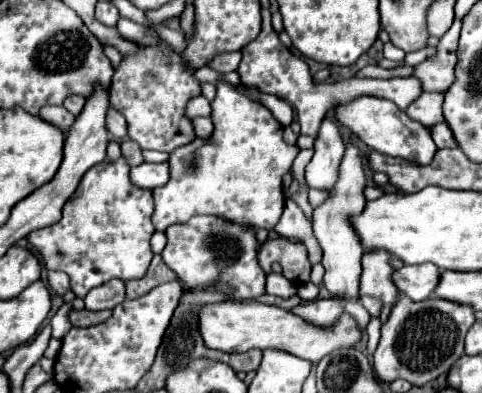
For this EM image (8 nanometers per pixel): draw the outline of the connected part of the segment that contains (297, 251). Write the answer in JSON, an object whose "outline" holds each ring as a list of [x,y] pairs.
{"outline":[[[275,236],[259,246],[259,266],[265,274],[271,272],[273,262],[281,264],[283,276],[293,280],[295,284],[309,282],[311,264],[307,260],[307,248],[301,242],[291,242],[289,238]]]}

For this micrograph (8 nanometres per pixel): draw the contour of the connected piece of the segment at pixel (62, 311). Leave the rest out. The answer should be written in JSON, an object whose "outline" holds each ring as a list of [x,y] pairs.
{"outline":[[[63,304],[55,314],[53,314],[53,318],[51,318],[51,326],[53,326],[53,338],[57,338],[57,340],[61,340],[67,332],[69,332],[69,328],[71,328],[71,324],[69,324],[69,320],[67,320],[67,312],[71,310],[71,304]]]}

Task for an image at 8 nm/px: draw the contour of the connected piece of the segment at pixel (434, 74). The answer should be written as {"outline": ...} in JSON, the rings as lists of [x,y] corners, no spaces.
{"outline":[[[455,20],[453,26],[439,38],[435,56],[417,64],[413,76],[421,82],[423,92],[445,92],[453,82],[453,70],[457,64],[457,40],[459,40],[461,20]]]}

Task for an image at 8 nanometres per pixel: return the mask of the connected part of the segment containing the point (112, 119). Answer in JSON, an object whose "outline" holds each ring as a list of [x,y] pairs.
{"outline":[[[109,108],[109,112],[107,112],[107,130],[113,138],[119,138],[119,140],[123,140],[127,136],[125,118],[115,108]]]}

